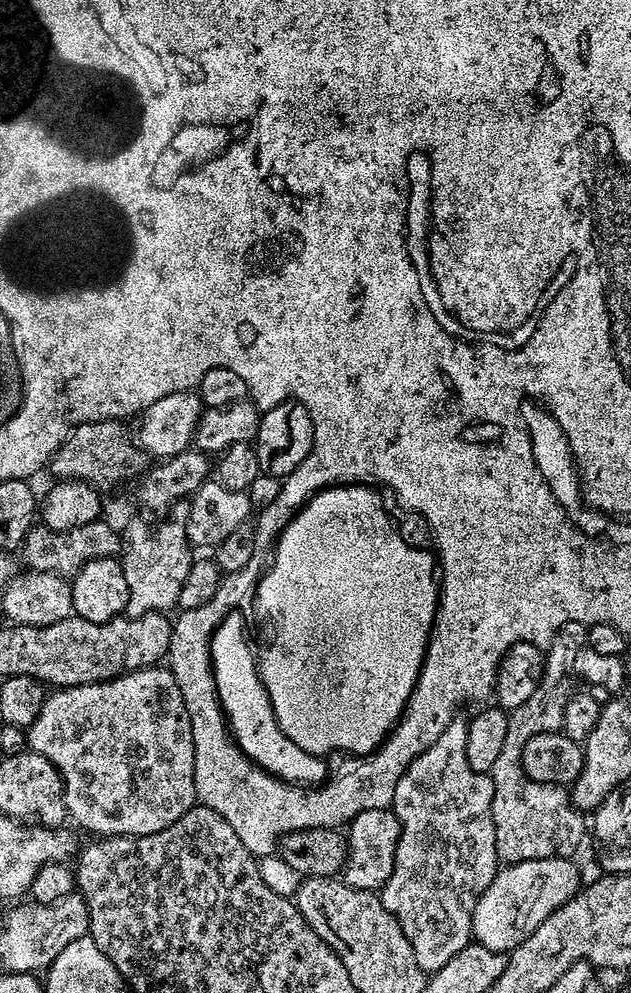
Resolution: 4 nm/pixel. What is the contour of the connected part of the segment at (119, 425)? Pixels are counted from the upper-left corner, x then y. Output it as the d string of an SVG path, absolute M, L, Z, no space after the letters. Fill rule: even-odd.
M95 420L93 424L79 424L73 428L62 442L62 446L48 461L47 471L52 471L60 480L83 480L93 485L124 484L127 480L135 481L144 475L150 467L150 456L140 447L134 439L133 433L128 433L128 428L120 420Z

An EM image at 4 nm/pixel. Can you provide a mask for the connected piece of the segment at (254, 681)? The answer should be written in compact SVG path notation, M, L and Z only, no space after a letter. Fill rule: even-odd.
M233 610L223 620L212 636L212 677L216 680L216 694L224 710L231 735L240 746L240 751L265 772L284 782L296 786L319 786L325 783L328 760L294 746L276 721L270 698L260 680L260 669L254 648L248 645L244 633L244 616L240 610Z

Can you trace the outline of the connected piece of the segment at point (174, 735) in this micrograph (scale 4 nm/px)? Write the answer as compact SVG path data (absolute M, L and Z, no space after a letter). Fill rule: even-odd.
M167 666L146 667L139 671L129 671L112 680L100 683L74 685L61 687L49 693L44 700L38 718L26 730L28 736L27 747L46 757L56 768L60 769L60 777L64 780L64 804L67 815L77 820L88 832L100 832L105 837L112 836L144 836L154 834L156 831L165 830L171 823L178 821L189 812L197 803L196 787L194 786L194 738L190 730L190 718L186 710L186 702L182 698L182 690L178 690L178 682L174 678L172 669Z

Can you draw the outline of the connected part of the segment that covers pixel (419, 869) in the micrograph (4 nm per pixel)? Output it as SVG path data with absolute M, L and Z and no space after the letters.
M456 715L450 726L442 730L438 742L434 742L430 750L418 754L402 778L398 778L398 786L394 786L392 803L400 823L400 837L394 870L380 890L380 897L402 926L414 950L414 958L426 974L446 966L446 962L473 939L472 911L498 871L492 817L494 782L489 773L474 770L474 766L466 762L467 733L468 720L463 715Z

